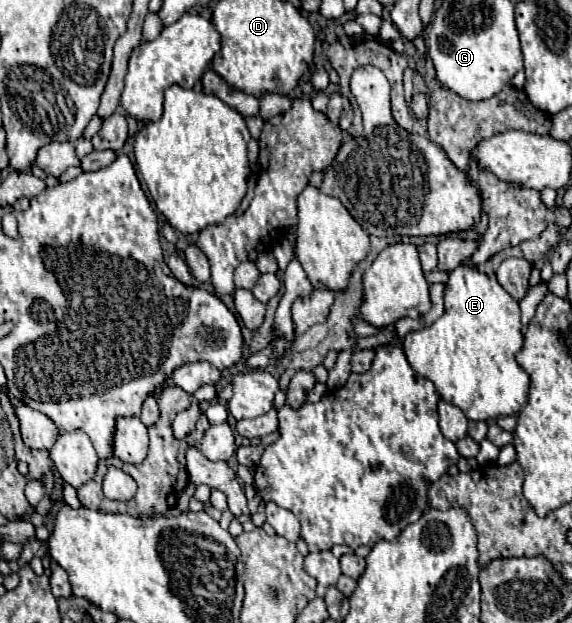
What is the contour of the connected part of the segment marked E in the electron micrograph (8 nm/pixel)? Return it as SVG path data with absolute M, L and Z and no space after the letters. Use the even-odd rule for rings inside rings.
M462 264L448 274L448 282L444 286L444 314L432 326L406 334L402 348L410 366L420 376L434 382L442 400L458 406L468 420L494 420L498 416L518 414L526 404L530 378L514 360L524 342L520 328L518 302L502 290L496 278L490 278L474 266Z

